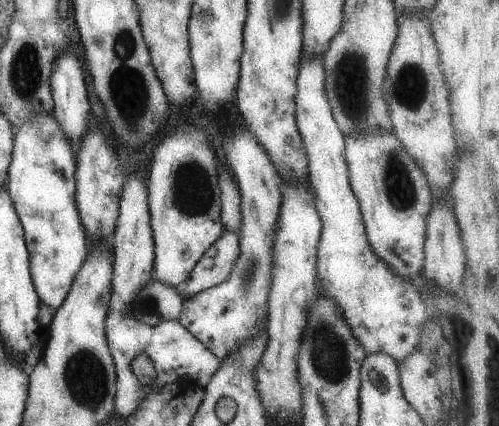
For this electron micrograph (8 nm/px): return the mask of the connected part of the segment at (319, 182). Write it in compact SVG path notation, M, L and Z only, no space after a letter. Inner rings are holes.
M321 55L304 59L298 65L294 103L296 127L307 157L308 184L314 194L315 210L318 212L321 223L316 250L316 280L320 283L324 296L342 310L342 317L348 324L350 333L367 355L385 353L393 357L396 362L402 360L409 353L418 350L419 332L430 314L413 284L394 273L383 260L379 260L375 256L369 246L359 205L348 181L348 170L344 159L344 136L333 118L325 96Z

